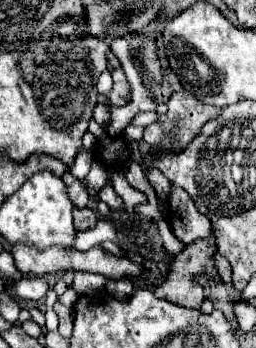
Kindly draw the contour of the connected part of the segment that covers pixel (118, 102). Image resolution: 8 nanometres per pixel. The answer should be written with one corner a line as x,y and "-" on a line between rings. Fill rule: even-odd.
122,68
114,69
112,74
113,87
112,92
108,94
112,106
124,106
126,100
130,98
130,84
122,70

